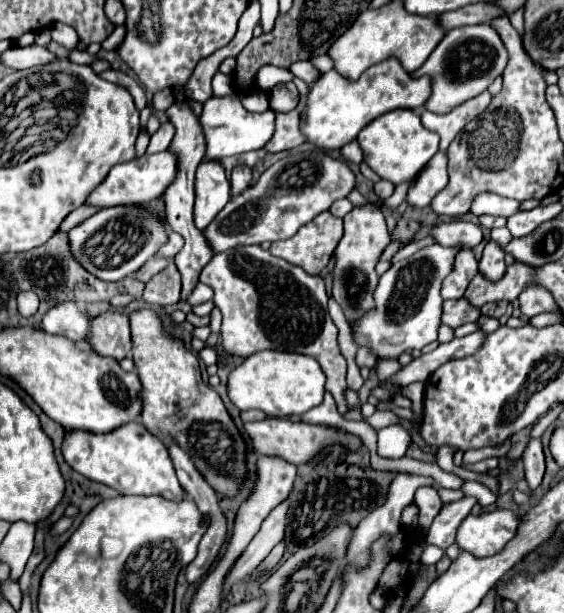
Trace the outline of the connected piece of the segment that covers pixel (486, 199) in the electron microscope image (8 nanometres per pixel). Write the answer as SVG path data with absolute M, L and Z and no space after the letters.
M483 192L475 198L473 206L471 206L471 214L481 216L481 214L491 214L491 216L513 216L515 212L521 210L521 202L519 200L511 200L511 198L503 198L497 194L489 194Z

